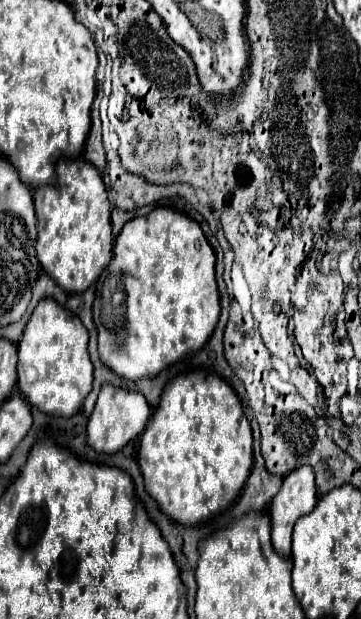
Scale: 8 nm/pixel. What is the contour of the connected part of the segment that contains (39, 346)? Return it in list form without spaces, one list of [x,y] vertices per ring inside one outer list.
[[[41,299],[37,303],[37,307],[31,313],[29,323],[25,325],[23,337],[19,341],[19,391],[29,399],[29,403],[33,407],[37,407],[43,413],[49,415],[57,415],[57,417],[71,417],[81,409],[81,401],[85,395],[89,395],[91,383],[93,383],[93,365],[89,361],[89,353],[87,353],[87,343],[89,343],[89,335],[85,325],[73,315],[69,313],[65,307],[61,307],[55,299]]]

